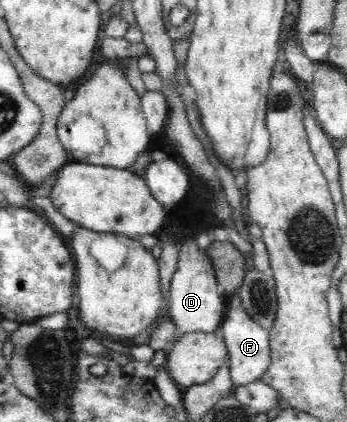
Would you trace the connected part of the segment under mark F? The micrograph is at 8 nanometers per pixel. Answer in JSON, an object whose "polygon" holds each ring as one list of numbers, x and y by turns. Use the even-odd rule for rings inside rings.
{"polygon":[[234,299,229,303,227,316,220,326,229,350,229,365,231,378,236,388,246,386,263,379,263,375,270,366,270,333,263,328,260,322,248,315,248,310]]}

